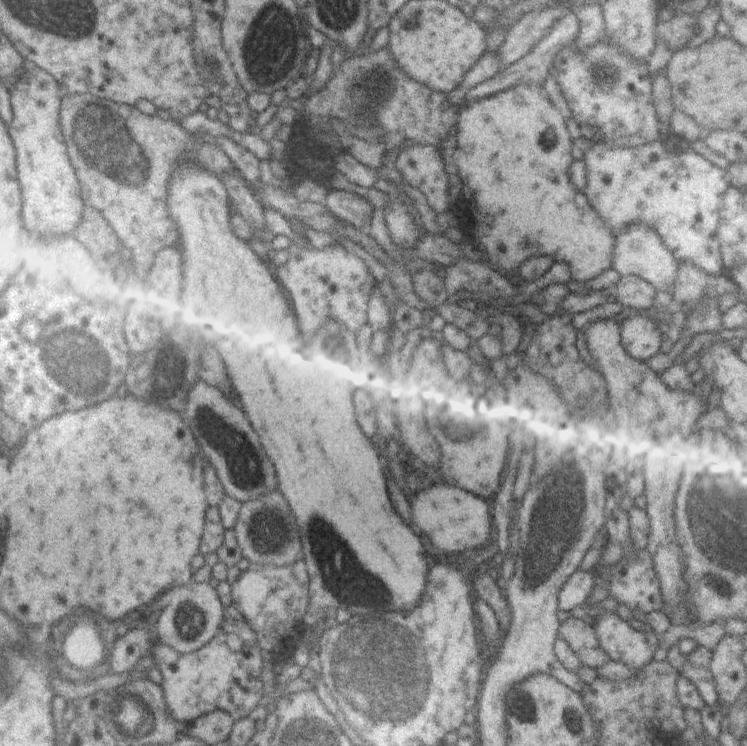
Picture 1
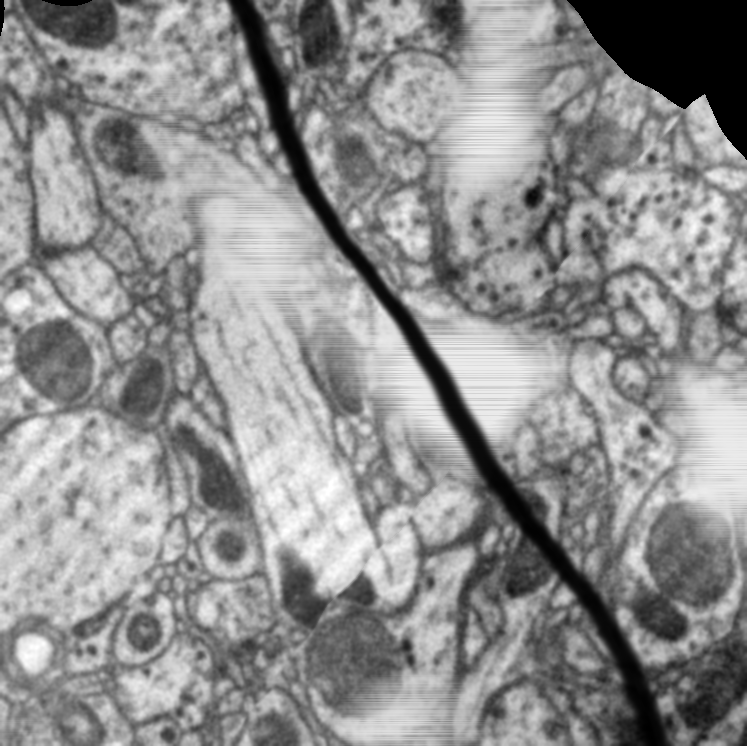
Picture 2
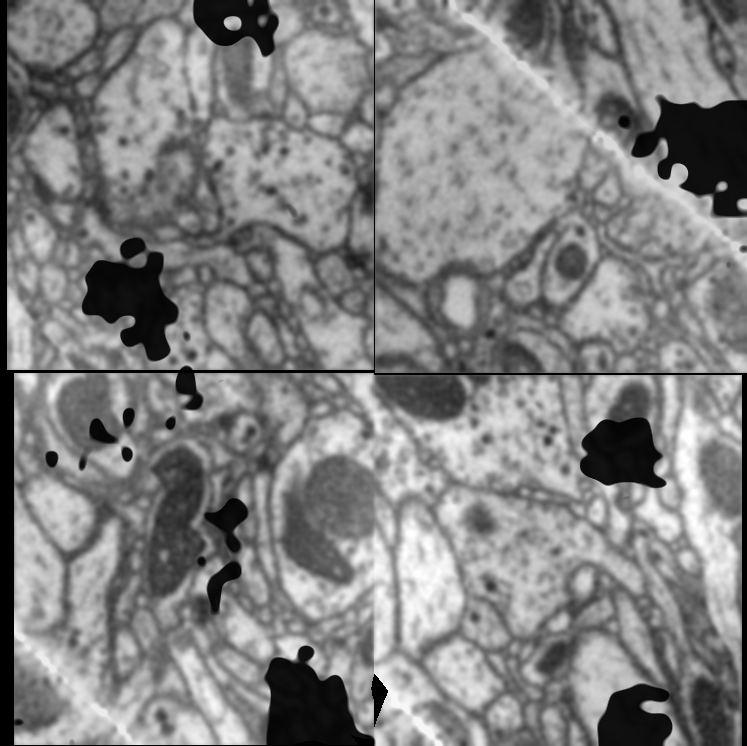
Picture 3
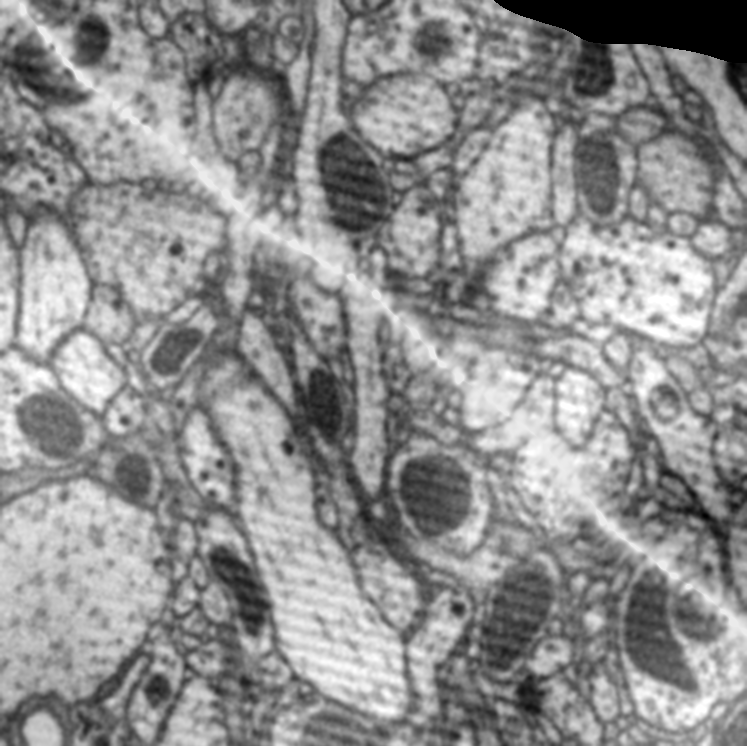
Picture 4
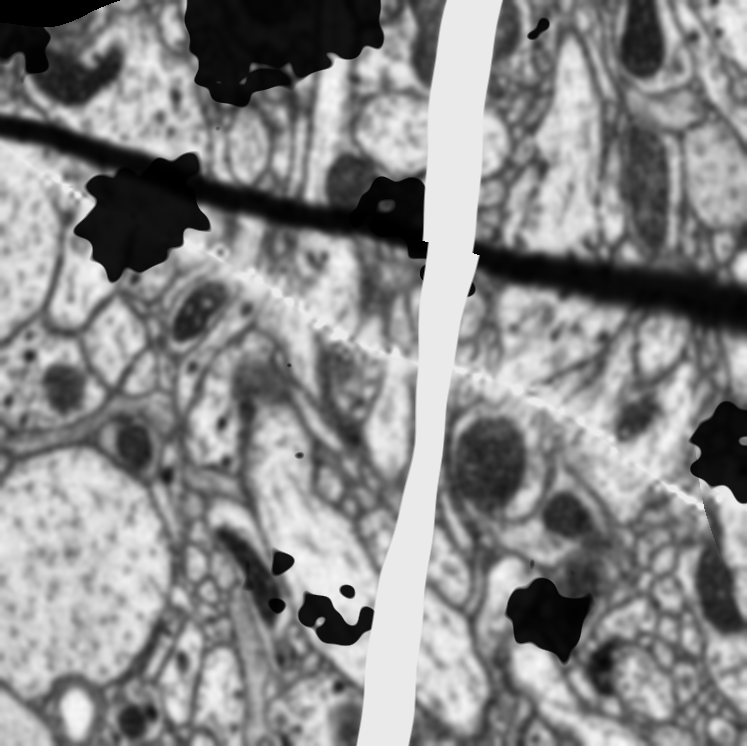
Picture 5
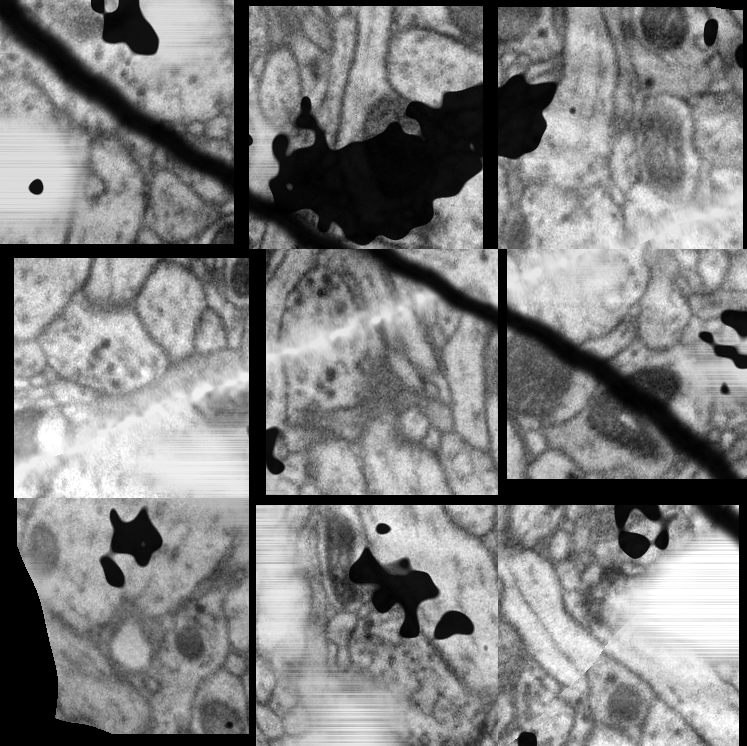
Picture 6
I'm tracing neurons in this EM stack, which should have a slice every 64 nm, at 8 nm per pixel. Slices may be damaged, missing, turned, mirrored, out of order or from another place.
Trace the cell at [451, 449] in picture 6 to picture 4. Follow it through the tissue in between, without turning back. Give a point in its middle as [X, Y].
[399, 594]

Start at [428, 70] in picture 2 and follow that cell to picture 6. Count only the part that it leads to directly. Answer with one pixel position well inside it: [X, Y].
[441, 77]

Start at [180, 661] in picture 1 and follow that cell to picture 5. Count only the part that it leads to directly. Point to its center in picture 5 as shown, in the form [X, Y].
[220, 705]

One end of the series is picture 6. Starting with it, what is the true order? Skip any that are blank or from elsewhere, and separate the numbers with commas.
6, 5, 4, 3, 2, 1

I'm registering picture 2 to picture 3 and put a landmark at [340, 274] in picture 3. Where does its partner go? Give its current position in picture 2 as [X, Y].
[711, 331]

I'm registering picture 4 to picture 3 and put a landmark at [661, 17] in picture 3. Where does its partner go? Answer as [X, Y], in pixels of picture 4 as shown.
[272, 463]

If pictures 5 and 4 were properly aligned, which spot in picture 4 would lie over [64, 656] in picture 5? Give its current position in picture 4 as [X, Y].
[29, 683]

